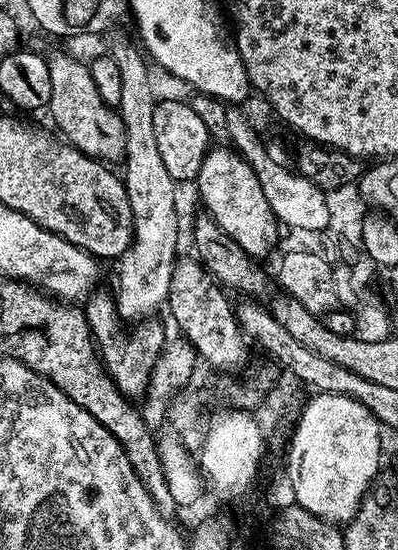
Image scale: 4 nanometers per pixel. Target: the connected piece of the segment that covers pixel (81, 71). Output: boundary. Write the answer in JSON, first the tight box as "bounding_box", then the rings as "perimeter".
{"bounding_box":[47,53,126,163],"perimeter":[[[61,53],[48,58],[51,71],[51,99],[47,106],[64,140],[81,153],[105,163],[120,162],[126,151],[126,129],[120,114],[105,105],[86,62]]]}

